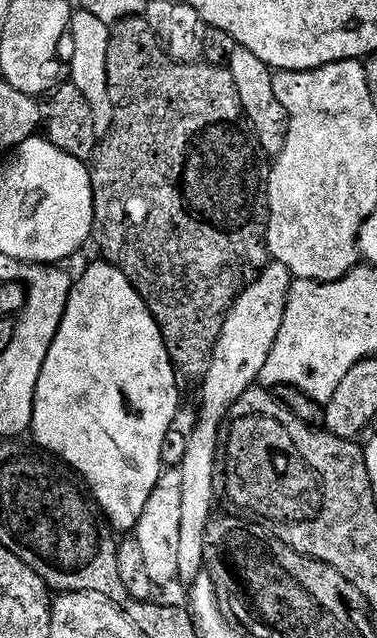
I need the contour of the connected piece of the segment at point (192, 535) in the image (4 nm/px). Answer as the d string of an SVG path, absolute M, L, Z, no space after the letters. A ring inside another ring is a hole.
M277 263L267 264L247 284L245 291L236 299L226 316L222 334L216 343L214 361L205 377L201 378L202 414L198 417L194 434L189 434L188 451L180 466L184 492L180 502L179 582L193 583L196 578L203 576L206 564L206 528L215 512L216 478L220 472L220 434L230 408L238 402L240 395L255 388L260 371L264 371L264 363L268 363L268 355L272 355L276 335L280 335L280 327L284 323L291 284L288 267Z

